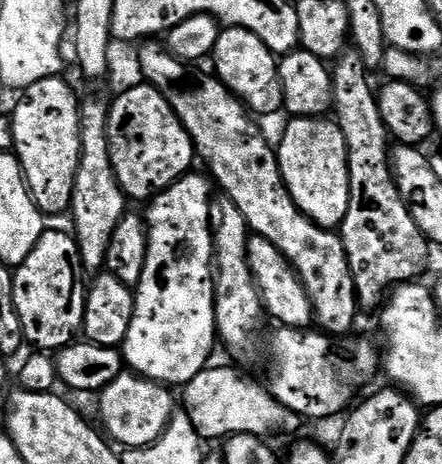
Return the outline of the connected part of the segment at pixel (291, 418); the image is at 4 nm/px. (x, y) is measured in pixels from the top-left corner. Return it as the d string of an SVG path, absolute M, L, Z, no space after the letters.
M202 369L181 393L182 408L189 415L197 435L207 443L237 433L269 437L271 433L295 433L305 419L281 404L263 384L242 377L235 369Z

